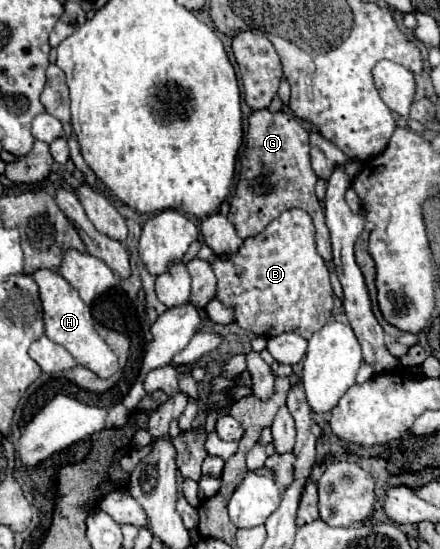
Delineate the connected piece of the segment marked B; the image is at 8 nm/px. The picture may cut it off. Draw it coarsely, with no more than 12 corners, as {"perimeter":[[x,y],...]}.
{"perimeter":[[305,210],[211,262],[243,330],[311,338],[333,288]]}

